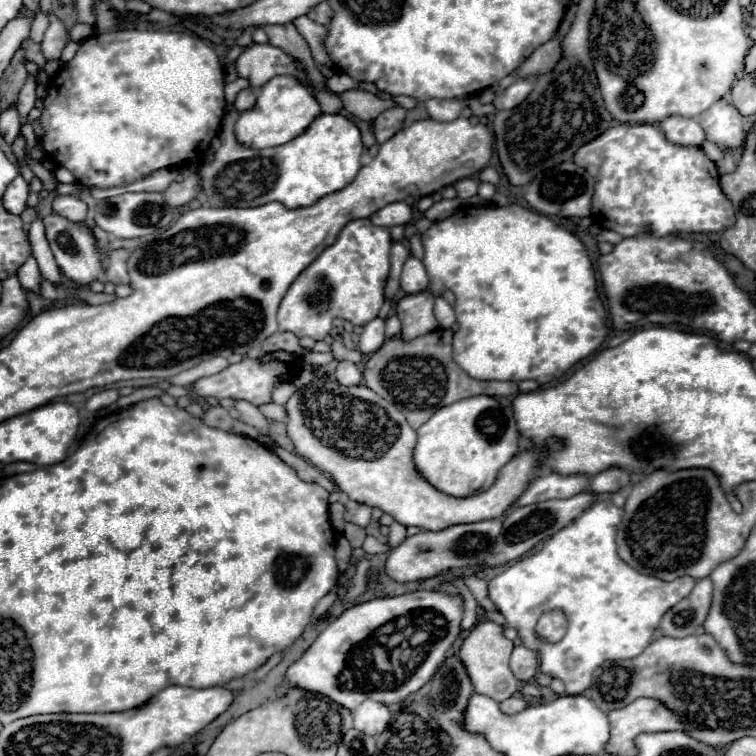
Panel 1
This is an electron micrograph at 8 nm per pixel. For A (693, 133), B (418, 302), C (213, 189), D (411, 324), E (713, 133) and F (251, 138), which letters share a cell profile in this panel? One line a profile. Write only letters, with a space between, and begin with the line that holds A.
A
B D
C
E
F

